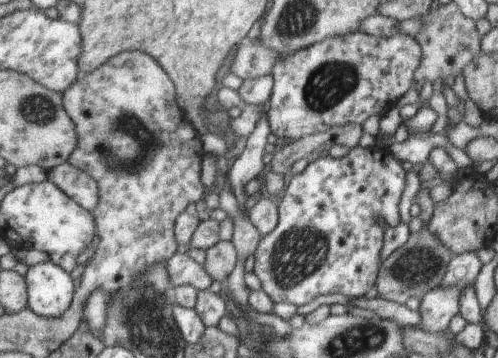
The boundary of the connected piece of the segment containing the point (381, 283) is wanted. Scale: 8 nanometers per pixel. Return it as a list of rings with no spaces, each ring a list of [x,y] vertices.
[[[420,188],[415,197],[415,201],[420,205],[420,220],[424,222],[422,229],[408,238],[407,244],[404,244],[401,249],[392,252],[380,266],[377,282],[375,286],[378,291],[378,297],[387,301],[405,304],[409,298],[421,298],[426,295],[426,292],[440,287],[442,278],[446,276],[448,264],[454,257],[452,252],[439,242],[438,238],[432,236],[428,232],[428,222],[432,217],[434,202],[430,198],[429,188]]]

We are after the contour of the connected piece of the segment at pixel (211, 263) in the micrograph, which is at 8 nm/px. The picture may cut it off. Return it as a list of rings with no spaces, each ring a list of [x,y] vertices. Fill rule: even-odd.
[[[220,240],[206,250],[206,273],[216,282],[224,283],[236,267],[237,253],[231,241]]]

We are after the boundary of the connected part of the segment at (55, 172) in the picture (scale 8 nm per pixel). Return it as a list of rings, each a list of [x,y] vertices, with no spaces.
[[[68,162],[46,171],[46,181],[54,182],[69,199],[85,210],[92,211],[98,206],[98,186],[86,173]]]

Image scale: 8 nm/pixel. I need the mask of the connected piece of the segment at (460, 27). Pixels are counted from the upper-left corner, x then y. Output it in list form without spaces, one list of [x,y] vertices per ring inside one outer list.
[[[452,1],[450,4],[440,5],[438,9],[430,14],[422,16],[422,32],[417,37],[418,46],[421,47],[422,59],[416,73],[416,83],[423,86],[424,83],[438,82],[438,79],[456,79],[459,74],[463,74],[466,67],[474,56],[481,51],[481,39],[476,28],[476,21],[466,18],[460,8]]]

